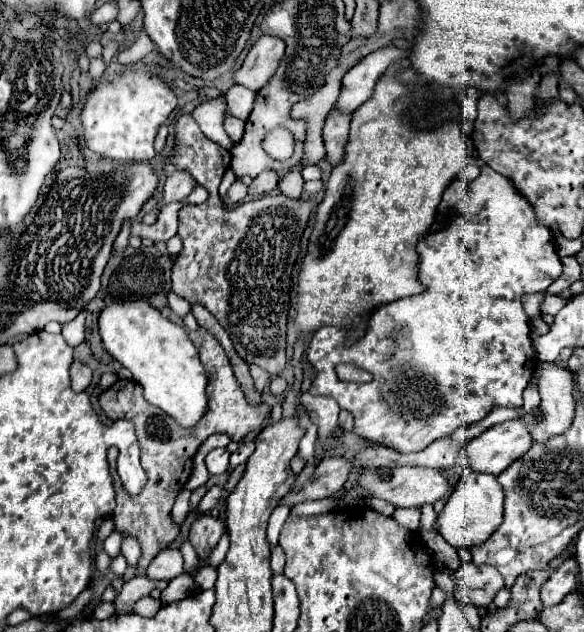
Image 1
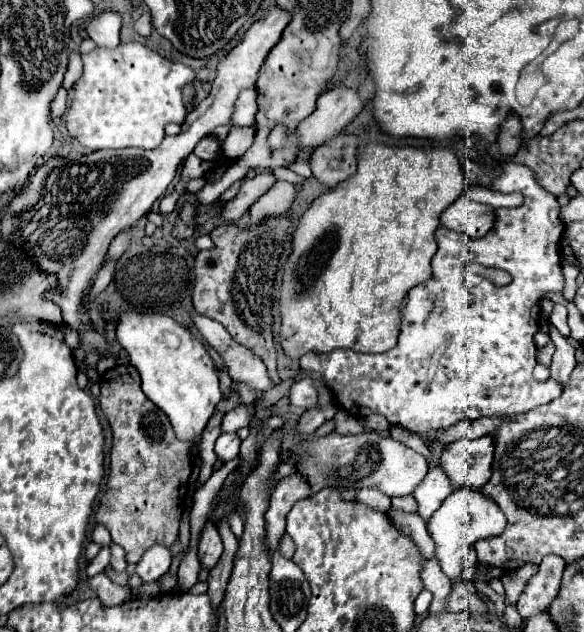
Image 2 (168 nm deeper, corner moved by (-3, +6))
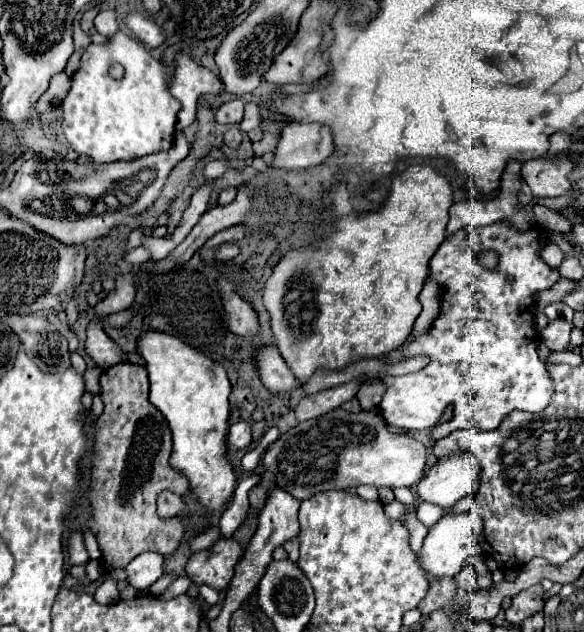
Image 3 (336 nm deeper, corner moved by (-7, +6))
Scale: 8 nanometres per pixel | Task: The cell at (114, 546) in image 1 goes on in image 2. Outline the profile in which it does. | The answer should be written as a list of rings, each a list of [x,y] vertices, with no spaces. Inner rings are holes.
[[[106,546],[106,548],[102,548],[100,550],[100,554],[88,564],[88,568],[86,568],[86,574],[88,576],[94,576],[94,574],[100,574],[100,572],[104,572],[104,568],[110,564],[110,556],[112,556],[112,550]]]

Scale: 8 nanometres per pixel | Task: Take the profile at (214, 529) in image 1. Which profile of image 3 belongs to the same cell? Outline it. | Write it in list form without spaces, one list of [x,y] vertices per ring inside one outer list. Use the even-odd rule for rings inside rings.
[[[220,538],[212,548],[196,552],[186,564],[186,576],[196,586],[210,586],[214,590],[226,590],[230,586],[234,566],[242,558],[242,544],[234,538]]]

